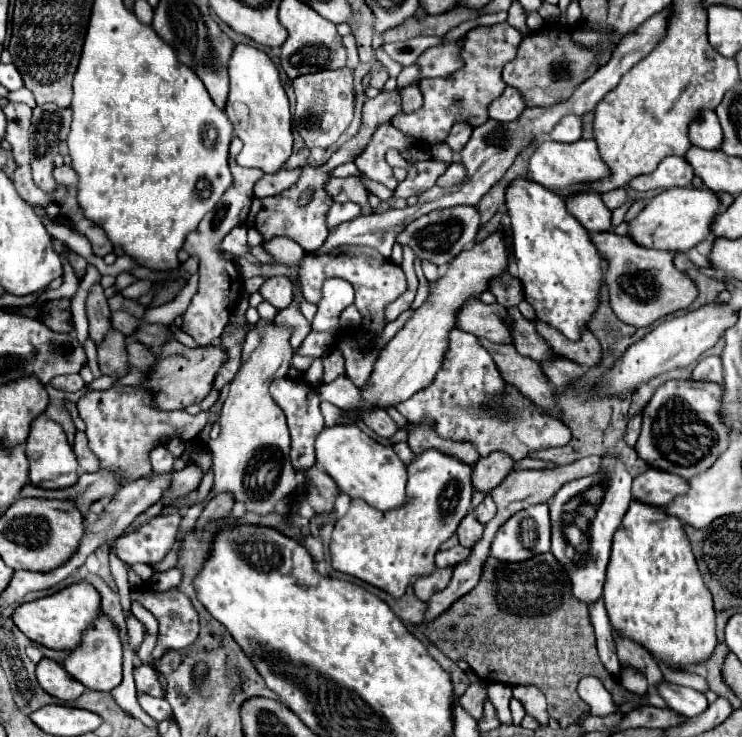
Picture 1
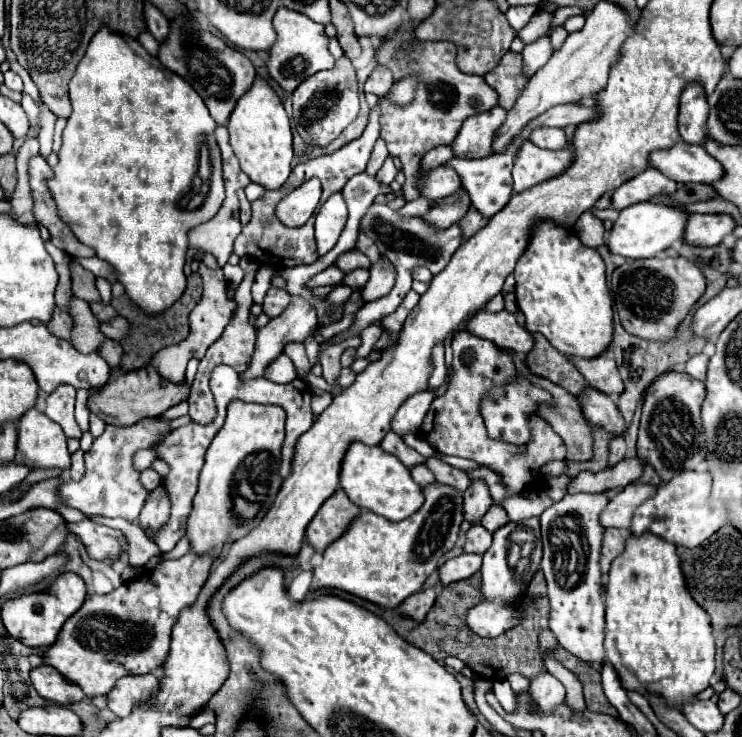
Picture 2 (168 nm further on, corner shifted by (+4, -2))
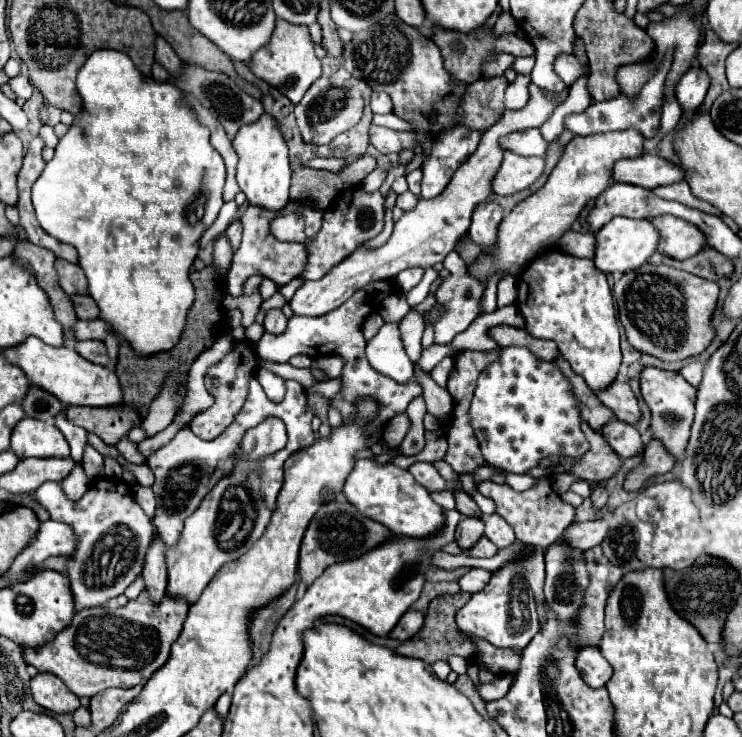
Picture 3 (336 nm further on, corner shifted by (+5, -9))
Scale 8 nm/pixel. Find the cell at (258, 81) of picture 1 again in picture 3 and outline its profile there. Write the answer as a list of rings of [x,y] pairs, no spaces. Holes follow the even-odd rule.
[[[264,112],[256,122],[244,124],[232,140],[232,146],[240,158],[238,162],[238,186],[246,194],[250,204],[266,206],[268,210],[280,210],[288,202],[288,188],[290,188],[290,156],[288,144],[284,140],[282,130],[272,114]]]

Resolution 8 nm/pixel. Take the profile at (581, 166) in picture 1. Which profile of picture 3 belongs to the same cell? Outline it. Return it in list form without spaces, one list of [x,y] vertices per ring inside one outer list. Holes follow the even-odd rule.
[[[506,152],[502,166],[492,182],[494,194],[512,196],[530,188],[544,172],[544,158],[524,158],[514,152]]]

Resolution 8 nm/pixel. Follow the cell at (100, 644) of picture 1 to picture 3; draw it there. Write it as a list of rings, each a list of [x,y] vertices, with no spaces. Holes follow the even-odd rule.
[[[142,590],[138,598],[128,600],[126,606],[114,608],[112,614],[104,606],[76,612],[72,624],[48,646],[42,646],[40,650],[24,648],[24,660],[38,668],[38,672],[56,674],[76,696],[92,698],[112,686],[130,688],[146,684],[148,678],[168,660],[170,646],[182,630],[186,610],[186,598],[164,594],[160,602],[154,602],[148,590]]]

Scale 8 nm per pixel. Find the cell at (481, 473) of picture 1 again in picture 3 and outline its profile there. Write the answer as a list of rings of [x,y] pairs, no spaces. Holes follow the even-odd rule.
[[[464,516],[458,522],[458,528],[456,528],[456,542],[458,542],[460,548],[468,550],[480,540],[482,534],[484,534],[484,520],[482,518]]]

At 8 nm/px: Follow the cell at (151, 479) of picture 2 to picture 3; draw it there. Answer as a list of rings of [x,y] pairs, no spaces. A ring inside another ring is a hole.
[[[136,484],[136,486],[132,486],[132,496],[134,496],[134,500],[142,506],[142,510],[152,518],[152,516],[154,516],[154,506],[156,506],[152,488],[146,488],[146,486]]]

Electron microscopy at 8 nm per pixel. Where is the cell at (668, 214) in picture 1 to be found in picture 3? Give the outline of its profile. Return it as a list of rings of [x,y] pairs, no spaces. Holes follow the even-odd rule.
[[[618,216],[612,222],[608,222],[604,228],[598,230],[596,236],[596,254],[594,254],[594,264],[598,270],[604,274],[608,272],[626,272],[626,270],[636,270],[644,262],[650,260],[650,256],[656,252],[660,242],[660,232],[654,228],[652,222],[646,218],[626,218]]]

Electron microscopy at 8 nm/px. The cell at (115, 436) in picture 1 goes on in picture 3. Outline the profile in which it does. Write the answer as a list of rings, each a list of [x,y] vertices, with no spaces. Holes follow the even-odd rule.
[[[100,478],[94,482],[80,500],[66,498],[61,484],[44,482],[38,490],[30,492],[40,506],[50,512],[52,520],[64,522],[76,532],[76,554],[68,564],[68,578],[74,592],[76,608],[102,606],[106,600],[120,596],[126,586],[142,572],[148,542],[152,542],[152,520],[134,502],[126,482],[118,478]]]

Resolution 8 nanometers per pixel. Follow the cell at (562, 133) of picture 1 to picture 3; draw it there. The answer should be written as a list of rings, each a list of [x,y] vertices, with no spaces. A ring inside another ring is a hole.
[[[538,128],[522,130],[522,132],[508,136],[504,138],[502,146],[506,146],[506,150],[512,150],[520,156],[546,156],[548,152],[548,142],[544,140]]]

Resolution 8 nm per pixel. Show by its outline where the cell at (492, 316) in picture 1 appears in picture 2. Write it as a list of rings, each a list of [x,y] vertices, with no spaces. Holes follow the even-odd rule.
[[[479,311],[467,325],[467,331],[497,343],[501,349],[517,351],[519,355],[527,355],[533,349],[533,335],[525,327],[521,327],[515,321],[515,315],[509,311]]]

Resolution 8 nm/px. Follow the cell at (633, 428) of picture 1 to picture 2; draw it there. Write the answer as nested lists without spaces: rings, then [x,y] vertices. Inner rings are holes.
[[[615,437],[609,441],[609,463],[607,467],[617,465],[617,461],[621,461],[625,457],[625,439],[623,437]]]

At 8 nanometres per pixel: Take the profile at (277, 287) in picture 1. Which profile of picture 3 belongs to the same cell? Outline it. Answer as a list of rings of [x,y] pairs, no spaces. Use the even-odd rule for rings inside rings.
[[[278,308],[268,310],[266,316],[264,316],[264,328],[266,328],[266,332],[280,334],[280,332],[286,330],[286,324],[288,324],[288,318],[286,318],[284,312],[278,310]]]

